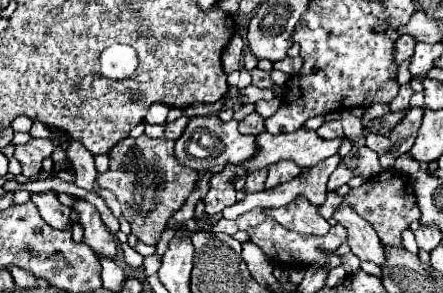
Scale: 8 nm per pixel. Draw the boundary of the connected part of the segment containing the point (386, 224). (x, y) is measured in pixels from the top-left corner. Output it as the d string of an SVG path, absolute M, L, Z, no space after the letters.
M390 171L380 173L374 179L368 179L358 189L350 189L350 207L374 227L380 241L388 247L404 247L402 231L406 231L412 221L420 219L418 199L414 199L412 181L404 175L396 175L396 173L390 175Z

